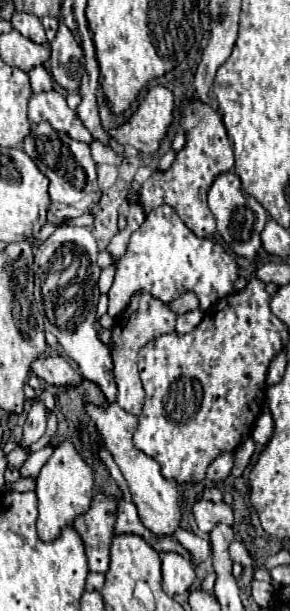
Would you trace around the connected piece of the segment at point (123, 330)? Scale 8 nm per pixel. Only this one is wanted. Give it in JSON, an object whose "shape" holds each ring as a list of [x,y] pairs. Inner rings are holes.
{"shape":[[[136,295],[132,303],[128,303],[126,311],[116,317],[116,323],[112,327],[112,359],[114,359],[114,379],[118,385],[118,405],[132,415],[140,415],[140,401],[144,401],[144,389],[138,377],[138,351],[150,343],[152,339],[174,333],[176,325],[176,313],[168,309],[166,303],[160,303],[158,299],[152,299],[152,295]]]}

